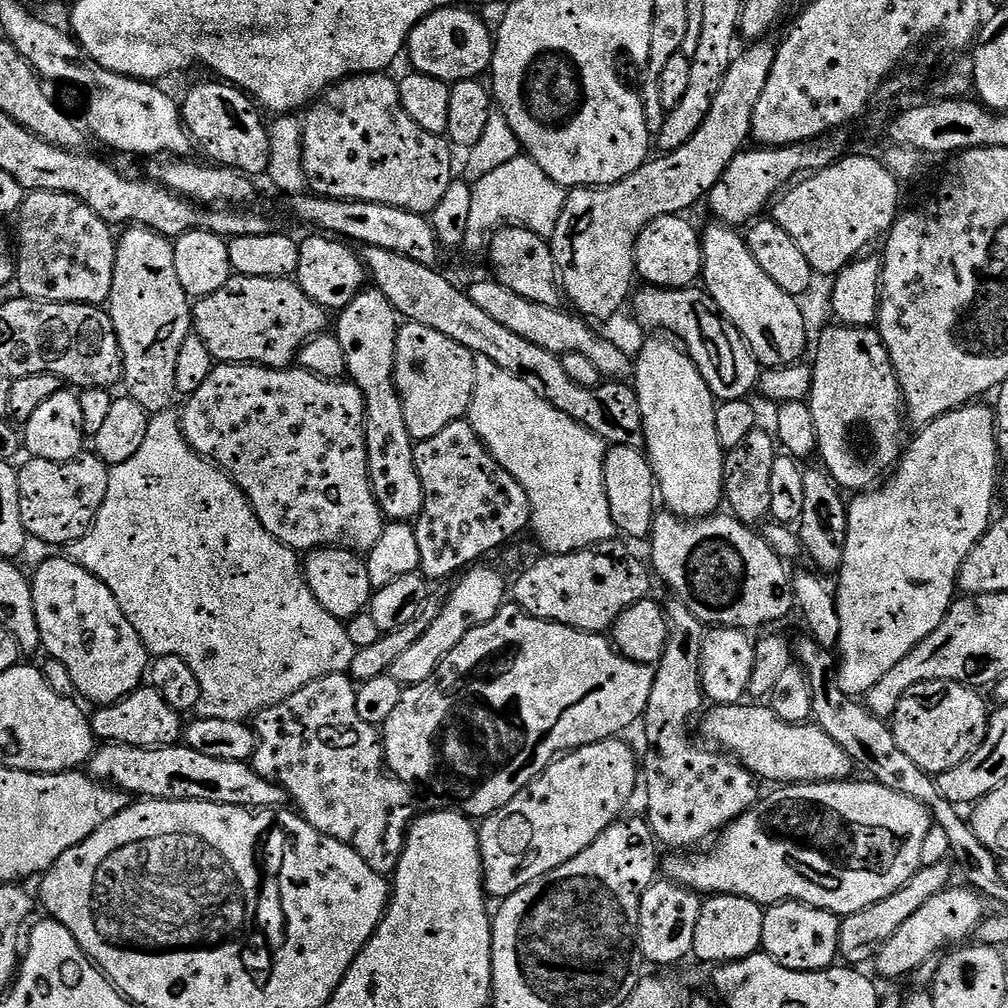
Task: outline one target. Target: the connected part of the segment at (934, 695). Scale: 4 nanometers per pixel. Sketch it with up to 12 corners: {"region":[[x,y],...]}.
{"region":[[927,680],[890,727],[922,770],[966,762],[988,733],[979,691]]}

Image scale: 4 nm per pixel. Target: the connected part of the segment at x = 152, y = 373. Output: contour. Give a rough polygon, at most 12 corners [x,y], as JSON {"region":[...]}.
{"region":[[119,233],[106,311],[126,394],[148,413],[177,399],[193,335],[173,241]]}

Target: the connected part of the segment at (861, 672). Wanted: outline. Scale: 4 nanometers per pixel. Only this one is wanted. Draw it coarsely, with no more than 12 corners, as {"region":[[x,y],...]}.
{"region":[[996,414],[923,425],[851,497],[838,675],[864,698],[947,618],[994,519]]}

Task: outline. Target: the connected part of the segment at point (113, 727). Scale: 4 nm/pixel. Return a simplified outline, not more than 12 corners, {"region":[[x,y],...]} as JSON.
{"region":[[141,686],[91,713],[97,741],[179,745],[186,727],[162,694]]}

